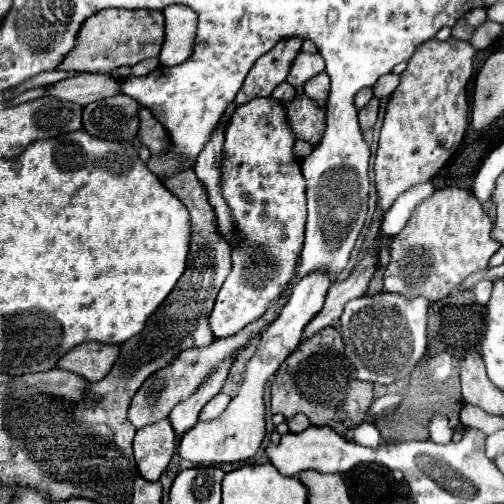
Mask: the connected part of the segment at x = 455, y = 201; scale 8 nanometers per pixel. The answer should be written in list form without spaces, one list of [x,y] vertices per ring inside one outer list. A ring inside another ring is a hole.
[[[458,186],[436,190],[416,212],[400,234],[392,238],[390,262],[384,270],[384,292],[402,296],[424,296],[430,302],[446,298],[470,274],[488,268],[490,256],[500,248],[490,236],[492,222],[476,196]]]

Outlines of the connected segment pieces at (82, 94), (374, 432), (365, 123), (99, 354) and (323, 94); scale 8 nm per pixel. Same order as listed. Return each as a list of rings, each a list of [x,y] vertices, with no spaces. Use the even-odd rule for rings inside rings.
[[[80,74],[62,80],[50,88],[50,96],[82,106],[116,94],[120,94],[120,82],[114,80],[110,74]]]
[[[362,422],[358,424],[356,428],[350,430],[350,436],[354,442],[362,444],[362,446],[370,446],[370,448],[376,448],[380,444],[380,432],[376,428],[376,424],[372,422]]]
[[[374,96],[374,98],[368,102],[368,106],[360,110],[360,128],[362,128],[362,132],[370,130],[370,128],[376,124],[376,118],[378,118],[378,106],[380,106],[380,98]]]
[[[100,342],[80,344],[74,350],[70,350],[64,356],[64,360],[58,362],[58,368],[70,370],[86,378],[88,382],[96,382],[110,372],[118,354],[120,354],[120,346],[110,346]]]
[[[322,72],[304,84],[304,94],[312,98],[318,106],[324,106],[328,100],[328,88],[330,88],[330,78],[326,72]]]

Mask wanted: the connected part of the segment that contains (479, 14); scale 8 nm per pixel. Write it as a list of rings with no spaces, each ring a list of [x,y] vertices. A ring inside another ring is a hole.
[[[474,8],[474,10],[470,10],[464,20],[466,20],[466,24],[468,24],[472,30],[476,30],[478,26],[482,26],[482,24],[488,20],[486,8]]]

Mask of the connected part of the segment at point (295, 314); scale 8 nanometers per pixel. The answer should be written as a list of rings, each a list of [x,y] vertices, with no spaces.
[[[312,272],[304,278],[300,278],[296,282],[296,286],[292,286],[292,294],[290,294],[288,302],[284,304],[282,312],[262,332],[262,336],[258,340],[258,346],[256,346],[256,352],[246,364],[244,380],[240,384],[238,394],[230,402],[230,396],[220,392],[202,408],[200,420],[210,420],[210,422],[198,422],[192,430],[188,430],[182,436],[180,446],[178,446],[180,458],[190,460],[194,464],[224,464],[224,462],[232,464],[232,462],[248,460],[258,452],[258,448],[260,448],[260,444],[266,436],[266,420],[264,420],[264,416],[266,416],[266,406],[264,406],[266,382],[274,376],[274,372],[280,368],[280,364],[300,344],[302,330],[324,306],[328,286],[330,286],[330,278],[324,276],[322,272]]]

